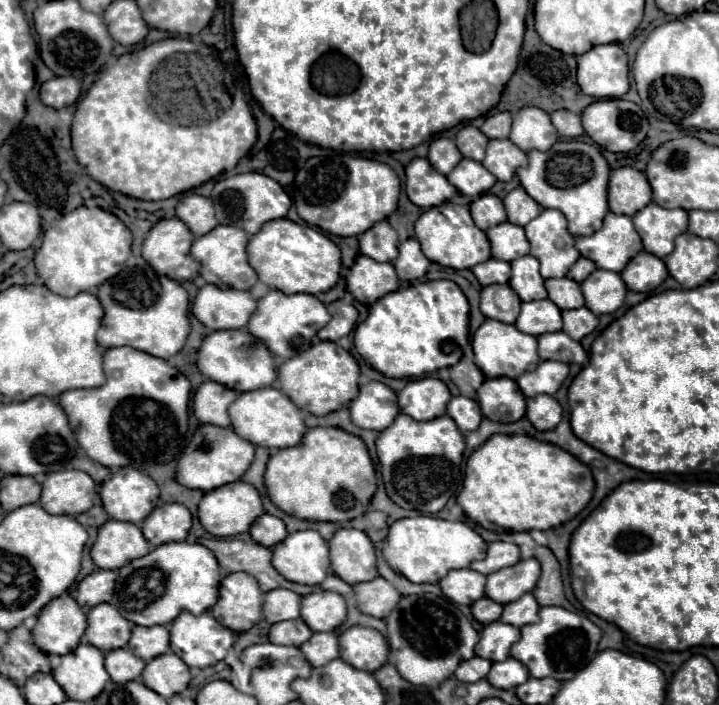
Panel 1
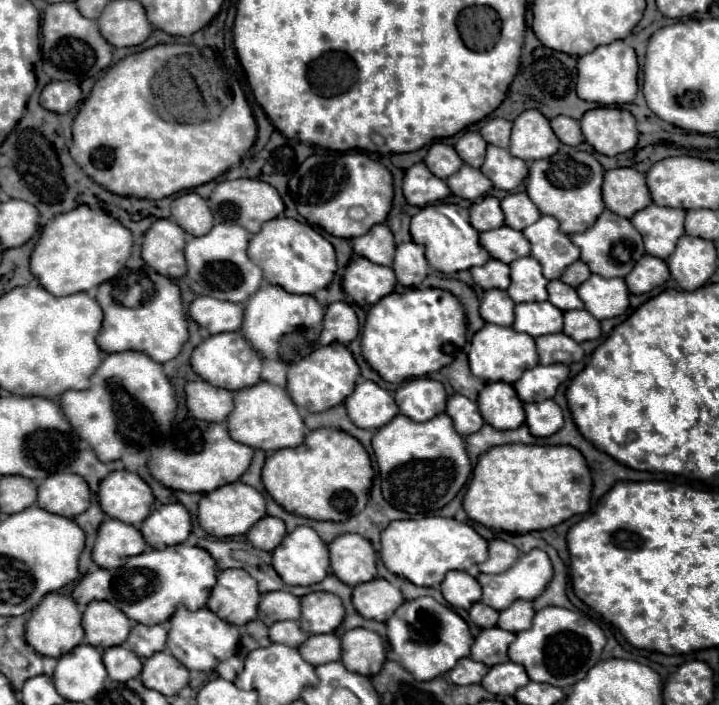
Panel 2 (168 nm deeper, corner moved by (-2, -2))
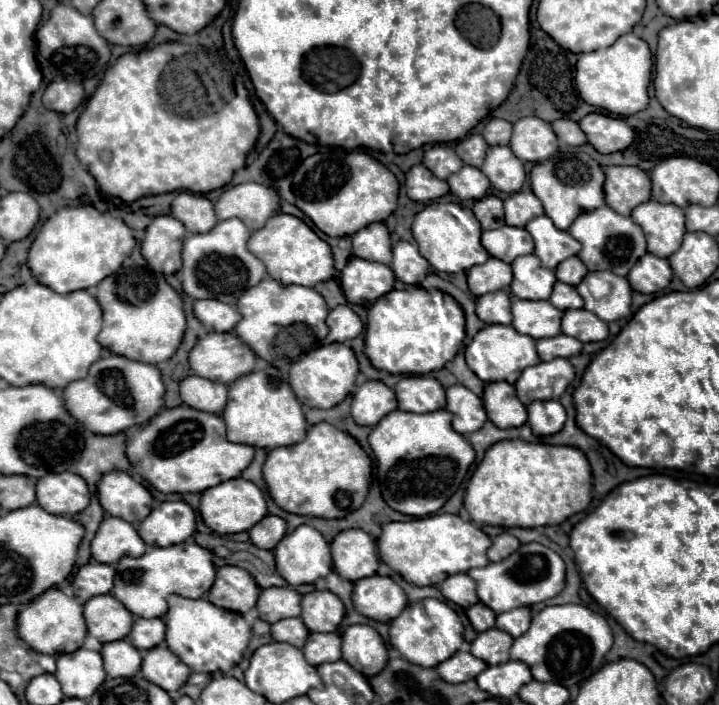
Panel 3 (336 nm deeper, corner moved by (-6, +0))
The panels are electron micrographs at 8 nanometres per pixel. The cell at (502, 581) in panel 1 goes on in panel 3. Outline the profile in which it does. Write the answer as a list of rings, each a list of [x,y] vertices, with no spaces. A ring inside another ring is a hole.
[[[538,542],[522,544],[514,554],[500,562],[492,562],[486,568],[472,568],[468,576],[476,582],[476,592],[482,604],[486,604],[494,614],[502,614],[512,608],[532,606],[544,602],[566,586],[566,566],[564,560],[550,548]]]

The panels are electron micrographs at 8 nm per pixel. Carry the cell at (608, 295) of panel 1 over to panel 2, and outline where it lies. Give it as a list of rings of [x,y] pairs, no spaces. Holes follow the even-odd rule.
[[[592,274],[576,290],[586,304],[586,310],[598,320],[616,318],[628,310],[628,288],[622,278],[602,278]]]

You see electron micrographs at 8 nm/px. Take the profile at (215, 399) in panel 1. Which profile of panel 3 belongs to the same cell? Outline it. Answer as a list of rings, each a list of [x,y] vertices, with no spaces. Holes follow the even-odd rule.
[[[186,376],[180,382],[180,396],[184,404],[202,412],[220,414],[226,406],[226,386],[200,376]]]

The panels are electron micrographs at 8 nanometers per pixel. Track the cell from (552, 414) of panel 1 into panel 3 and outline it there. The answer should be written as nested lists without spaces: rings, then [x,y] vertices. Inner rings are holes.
[[[536,400],[528,406],[528,424],[534,436],[550,436],[562,430],[566,422],[564,406],[558,400]]]

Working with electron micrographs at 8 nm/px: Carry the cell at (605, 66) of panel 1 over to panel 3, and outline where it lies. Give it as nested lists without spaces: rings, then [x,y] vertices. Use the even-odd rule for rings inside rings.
[[[632,32],[620,36],[610,48],[580,54],[576,62],[576,88],[582,100],[616,116],[628,116],[648,106],[648,84],[652,80],[652,54],[648,44]]]

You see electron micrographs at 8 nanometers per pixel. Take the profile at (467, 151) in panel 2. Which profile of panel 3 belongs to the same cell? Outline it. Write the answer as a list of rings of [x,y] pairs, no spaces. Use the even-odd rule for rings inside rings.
[[[470,134],[470,136],[462,138],[462,140],[458,140],[454,150],[456,150],[456,154],[460,156],[460,160],[464,164],[480,168],[484,164],[488,144],[486,144],[486,140],[482,140],[480,134]]]

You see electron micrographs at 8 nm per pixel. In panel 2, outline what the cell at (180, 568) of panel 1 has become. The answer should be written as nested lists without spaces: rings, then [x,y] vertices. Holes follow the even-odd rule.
[[[176,544],[164,550],[150,550],[126,558],[126,564],[114,570],[110,602],[118,606],[130,620],[140,624],[164,624],[178,606],[200,610],[206,606],[210,590],[216,584],[216,562],[198,546]]]

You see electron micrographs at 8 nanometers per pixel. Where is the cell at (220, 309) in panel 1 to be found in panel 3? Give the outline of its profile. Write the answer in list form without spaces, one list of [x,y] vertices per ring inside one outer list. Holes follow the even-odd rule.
[[[196,300],[194,316],[214,332],[230,332],[238,322],[238,310],[218,300]]]

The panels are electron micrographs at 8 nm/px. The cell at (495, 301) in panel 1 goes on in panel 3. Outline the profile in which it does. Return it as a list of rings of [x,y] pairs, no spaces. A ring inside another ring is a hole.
[[[504,290],[480,296],[476,300],[476,316],[484,324],[510,324],[510,296]]]

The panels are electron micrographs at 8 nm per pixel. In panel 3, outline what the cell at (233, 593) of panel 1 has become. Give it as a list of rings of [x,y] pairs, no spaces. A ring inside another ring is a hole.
[[[222,566],[216,570],[216,580],[208,592],[208,600],[220,608],[246,614],[258,600],[258,584],[254,578],[238,566]]]

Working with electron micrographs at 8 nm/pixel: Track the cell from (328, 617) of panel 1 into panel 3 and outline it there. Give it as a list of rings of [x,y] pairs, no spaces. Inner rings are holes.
[[[314,590],[302,596],[302,622],[310,632],[336,632],[344,618],[342,600],[330,590]]]

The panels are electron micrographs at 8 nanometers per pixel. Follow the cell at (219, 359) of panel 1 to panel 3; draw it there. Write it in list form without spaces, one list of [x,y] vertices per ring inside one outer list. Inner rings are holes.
[[[208,332],[190,350],[190,368],[196,376],[230,384],[254,370],[256,356],[234,332]]]

